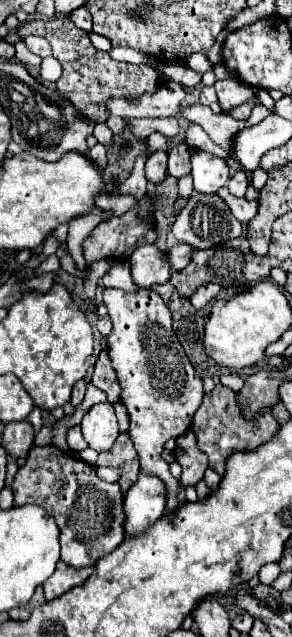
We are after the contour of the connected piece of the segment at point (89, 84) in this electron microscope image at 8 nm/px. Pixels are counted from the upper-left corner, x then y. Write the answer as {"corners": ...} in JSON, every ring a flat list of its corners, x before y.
{"corners":[[40,17,32,19,18,27,18,35,20,39,26,39,28,35,40,35,52,45,52,55,62,65,62,77,56,81,58,91,66,93,72,105,76,107,76,111,80,111,80,115,84,115,86,119,92,119,94,123,104,123,110,117,106,109,106,101,110,97,136,101,144,93,156,93,162,85,154,67,120,63,120,61,114,61,108,53,94,49,94,45,90,43,90,37,82,29,74,27,74,23,68,17,56,17,48,21,42,21]]}

